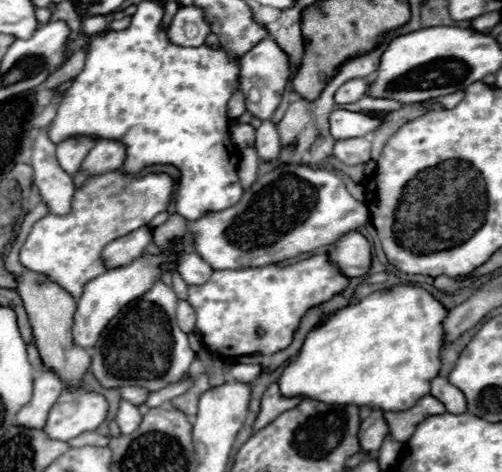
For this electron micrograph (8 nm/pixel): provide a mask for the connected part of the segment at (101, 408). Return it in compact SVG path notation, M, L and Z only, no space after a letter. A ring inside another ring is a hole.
M82 387L64 389L50 409L44 433L58 441L68 441L84 431L94 431L106 419L108 403L98 393L86 393Z

